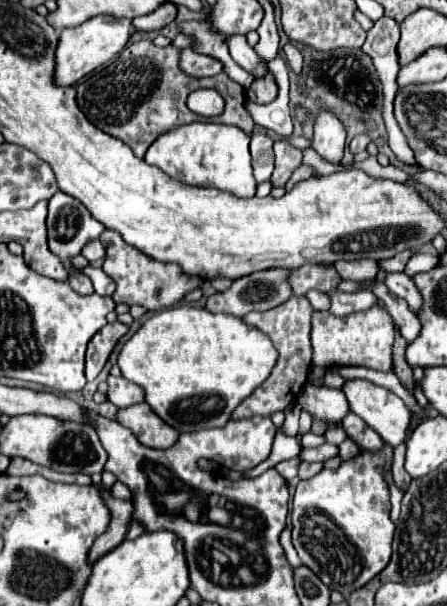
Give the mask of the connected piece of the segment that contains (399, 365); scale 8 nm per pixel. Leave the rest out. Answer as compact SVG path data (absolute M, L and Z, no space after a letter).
M396 331L396 339L394 339L394 347L392 347L392 371L396 373L396 377L400 379L400 383L414 393L414 375L412 375L412 367L406 363L404 359L404 349L406 349L406 341L400 335L400 331Z

